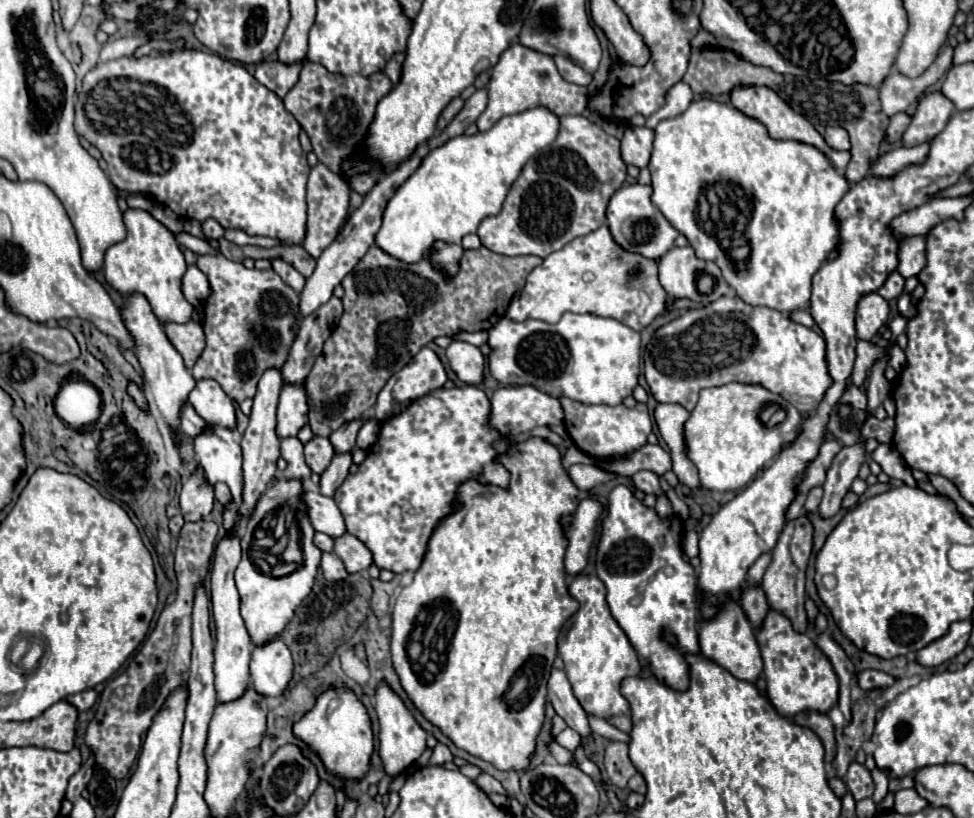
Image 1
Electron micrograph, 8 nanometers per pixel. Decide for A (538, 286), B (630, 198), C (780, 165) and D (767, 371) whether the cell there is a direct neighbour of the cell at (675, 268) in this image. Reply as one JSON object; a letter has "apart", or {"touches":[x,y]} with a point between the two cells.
{"A":{"touches":[659,281]},"B":{"touches":[666,253]},"C":{"touches":[715,265]},"D":{"touches":[716,299]}}

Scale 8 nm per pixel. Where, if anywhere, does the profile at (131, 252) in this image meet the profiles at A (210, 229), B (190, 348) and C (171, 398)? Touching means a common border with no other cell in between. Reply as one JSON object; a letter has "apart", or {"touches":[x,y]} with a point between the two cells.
{"A":"apart","B":{"touches":[176,323]},"C":{"touches":[149,306]}}

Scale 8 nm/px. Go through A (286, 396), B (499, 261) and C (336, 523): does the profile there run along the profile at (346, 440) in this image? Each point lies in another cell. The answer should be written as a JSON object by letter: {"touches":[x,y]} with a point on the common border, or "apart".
{"A":"apart","B":{"touches":[346,424]},"C":"apart"}

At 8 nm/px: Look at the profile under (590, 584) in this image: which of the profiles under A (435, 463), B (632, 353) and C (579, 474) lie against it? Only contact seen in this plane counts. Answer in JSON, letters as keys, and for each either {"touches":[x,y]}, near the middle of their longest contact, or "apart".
{"A":"apart","B":"apart","C":"apart"}

